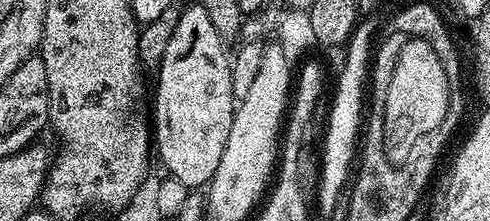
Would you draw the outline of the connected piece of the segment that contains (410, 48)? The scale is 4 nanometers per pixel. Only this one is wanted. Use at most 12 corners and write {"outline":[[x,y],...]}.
{"outline":[[410,37],[391,72],[385,146],[398,158],[445,114],[443,66]]}

